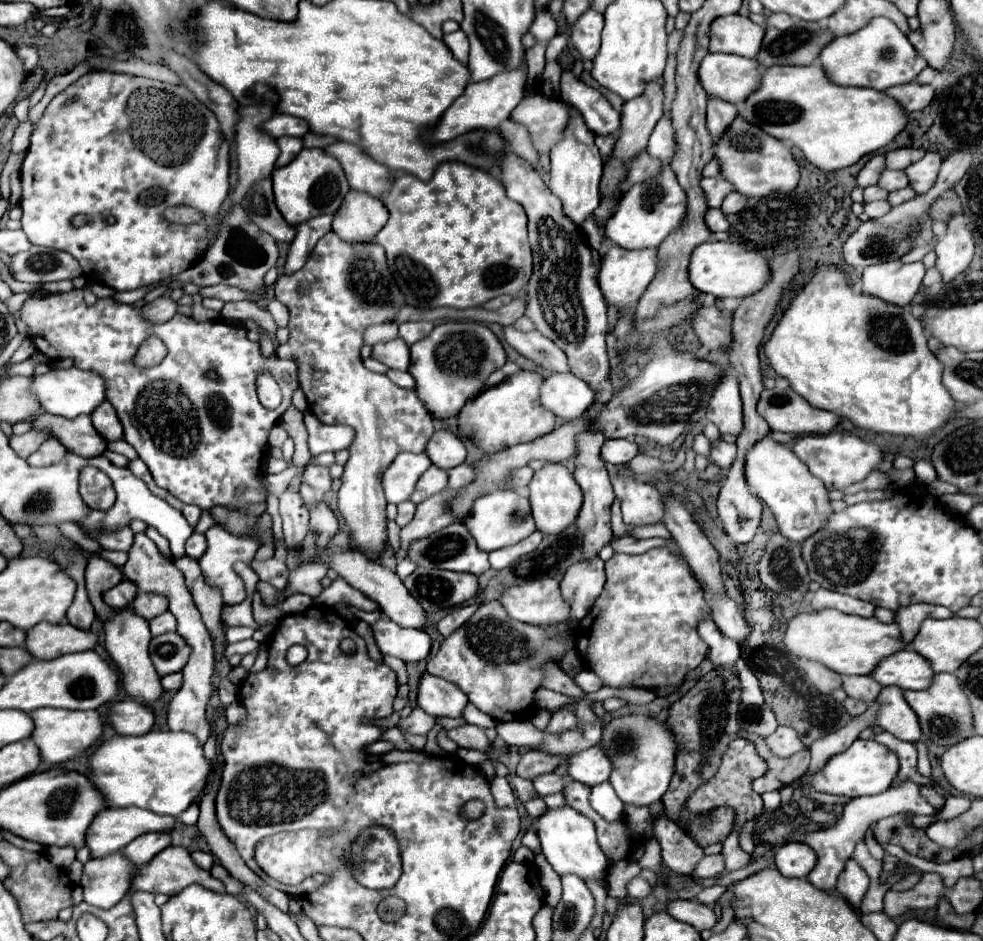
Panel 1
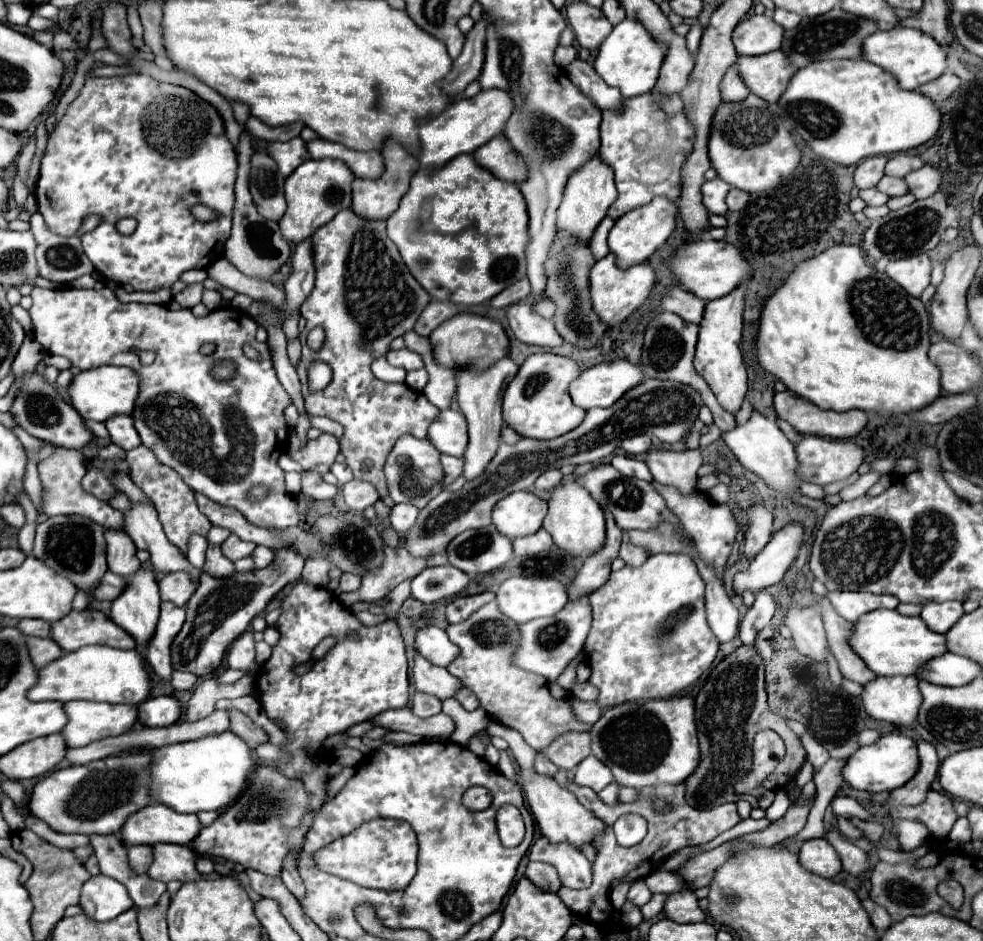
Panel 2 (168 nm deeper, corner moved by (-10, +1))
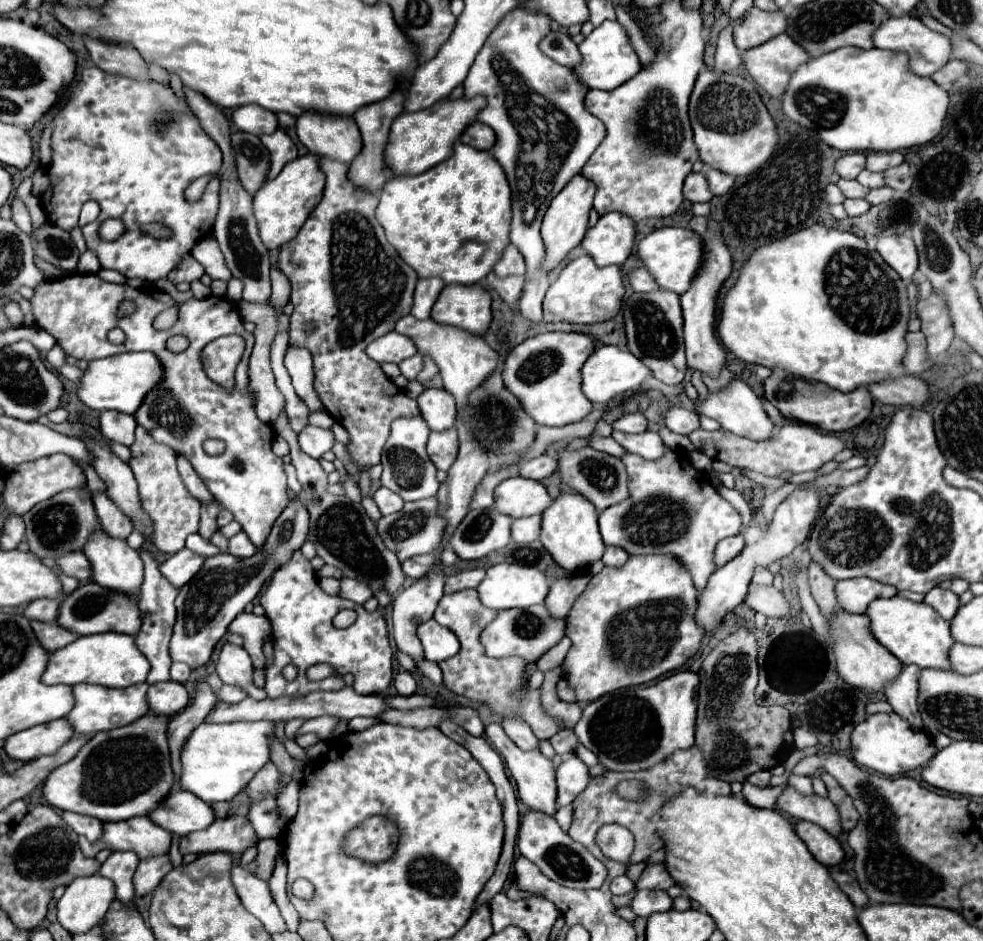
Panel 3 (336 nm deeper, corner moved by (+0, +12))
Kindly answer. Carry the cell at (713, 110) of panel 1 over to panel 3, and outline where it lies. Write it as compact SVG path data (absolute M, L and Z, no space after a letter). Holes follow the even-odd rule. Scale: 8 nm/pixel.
M733 24L721 30L717 52L715 52L715 72L733 72L741 66L741 50L733 42Z

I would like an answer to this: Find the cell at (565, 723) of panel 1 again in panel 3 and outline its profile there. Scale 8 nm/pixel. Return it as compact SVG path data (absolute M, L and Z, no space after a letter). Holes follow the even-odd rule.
M559 730L555 736L549 738L551 746L555 748L555 752L559 756L563 754L571 754L575 750L575 744L577 744L577 736L573 734L573 730Z

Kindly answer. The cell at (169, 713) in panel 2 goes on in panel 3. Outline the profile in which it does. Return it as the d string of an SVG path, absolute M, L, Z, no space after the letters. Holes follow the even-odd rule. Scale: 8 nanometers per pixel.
M173 680L151 684L147 696L149 696L151 712L153 714L165 714L165 716L175 716L191 700L187 688L179 682L173 682Z

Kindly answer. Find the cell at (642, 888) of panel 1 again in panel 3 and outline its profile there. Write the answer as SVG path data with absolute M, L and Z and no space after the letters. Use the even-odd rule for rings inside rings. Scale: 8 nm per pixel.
M617 876L613 882L611 882L611 892L613 894L629 894L631 890L635 888L635 884L627 878L627 876Z

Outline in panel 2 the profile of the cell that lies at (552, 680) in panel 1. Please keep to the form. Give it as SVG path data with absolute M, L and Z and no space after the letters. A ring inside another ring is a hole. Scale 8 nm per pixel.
M589 595L567 601L567 605L549 619L535 619L525 625L519 625L521 645L515 653L515 665L525 671L543 675L549 683L555 683L557 677L569 667L569 663L583 651L583 643L591 629L591 605Z

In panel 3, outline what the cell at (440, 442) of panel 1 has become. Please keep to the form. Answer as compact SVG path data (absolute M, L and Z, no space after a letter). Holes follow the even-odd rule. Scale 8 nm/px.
M425 388L419 398L419 410L421 416L425 418L425 422L429 424L431 430L435 432L443 432L449 430L455 424L455 400L453 396L443 390L443 388Z

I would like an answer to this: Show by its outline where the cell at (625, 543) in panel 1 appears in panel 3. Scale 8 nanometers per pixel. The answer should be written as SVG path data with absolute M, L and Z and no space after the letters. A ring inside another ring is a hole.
M607 546L605 554L603 554L603 564L605 566L613 566L613 568L619 568L627 562L629 554L625 554L623 548L617 548L617 546Z

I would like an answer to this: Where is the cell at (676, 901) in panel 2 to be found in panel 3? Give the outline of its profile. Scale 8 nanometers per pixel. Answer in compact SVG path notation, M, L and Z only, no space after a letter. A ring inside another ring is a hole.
M641 890L641 892L635 892L633 900L631 900L631 910L637 914L637 916L651 916L655 912L665 912L665 910L671 910L671 904L673 900L667 896L667 892L661 892L661 890Z

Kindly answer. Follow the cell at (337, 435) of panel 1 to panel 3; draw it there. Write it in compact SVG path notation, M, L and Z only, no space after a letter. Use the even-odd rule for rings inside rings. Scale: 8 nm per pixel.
M307 426L299 434L299 444L301 444L301 450L311 458L321 458L325 452L333 448L335 436L331 430L325 430L319 426Z

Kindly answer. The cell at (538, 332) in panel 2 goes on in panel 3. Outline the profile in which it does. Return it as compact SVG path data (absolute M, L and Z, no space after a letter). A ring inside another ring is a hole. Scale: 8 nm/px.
M491 272L485 278L485 282L487 282L489 288L493 288L493 290L499 292L499 296L511 306L513 312L517 312L517 302L521 298L523 284L525 284L525 278L523 276L507 276L507 278L501 278L495 272Z

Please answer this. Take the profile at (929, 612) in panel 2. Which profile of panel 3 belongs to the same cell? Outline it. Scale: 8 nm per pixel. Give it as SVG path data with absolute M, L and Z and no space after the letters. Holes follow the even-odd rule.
M937 586L925 594L925 604L933 606L945 620L953 620L953 616L959 610L959 596L953 594L951 590L943 590Z

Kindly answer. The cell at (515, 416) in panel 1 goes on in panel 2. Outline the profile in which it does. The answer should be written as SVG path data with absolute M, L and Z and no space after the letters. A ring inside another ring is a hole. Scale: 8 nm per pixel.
M537 353L527 357L525 363L519 367L519 373L503 393L505 425L521 437L529 439L555 439L577 427L583 421L585 411L571 403L569 383L579 377L579 371L579 365L567 357L551 353Z

